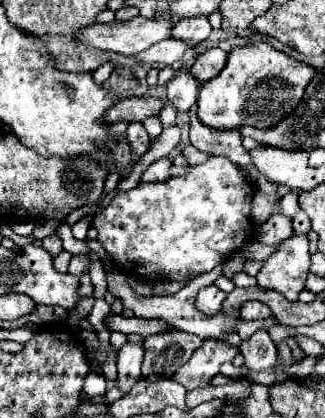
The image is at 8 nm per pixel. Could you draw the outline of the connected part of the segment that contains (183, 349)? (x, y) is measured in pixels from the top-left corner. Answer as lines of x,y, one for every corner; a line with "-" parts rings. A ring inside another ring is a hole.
168,331
146,337
142,377
146,381
172,377
200,345
202,339
184,331

